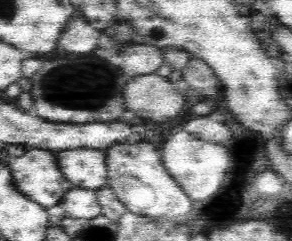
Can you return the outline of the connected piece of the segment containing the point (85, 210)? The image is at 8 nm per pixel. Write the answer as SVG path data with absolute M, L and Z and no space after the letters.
M73 186L58 204L66 217L95 218L102 214L96 191Z

